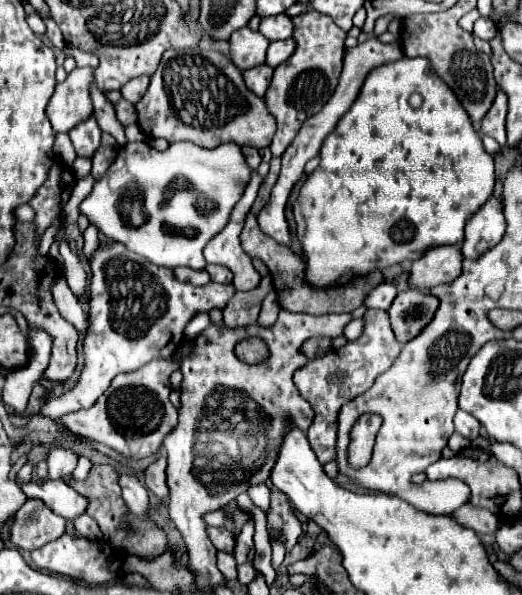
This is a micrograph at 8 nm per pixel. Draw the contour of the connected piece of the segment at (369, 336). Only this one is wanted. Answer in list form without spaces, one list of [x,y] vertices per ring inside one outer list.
[[[370,309],[366,315],[366,329],[364,335],[356,341],[350,341],[342,349],[334,349],[326,353],[324,357],[316,357],[308,361],[304,367],[296,369],[294,373],[294,385],[298,387],[300,395],[310,403],[316,417],[308,429],[308,441],[314,449],[316,457],[322,465],[336,459],[336,441],[338,441],[338,413],[340,407],[348,401],[352,401],[356,395],[364,393],[368,387],[372,387],[374,379],[382,375],[398,357],[400,343],[392,333],[388,313],[384,309]]]

